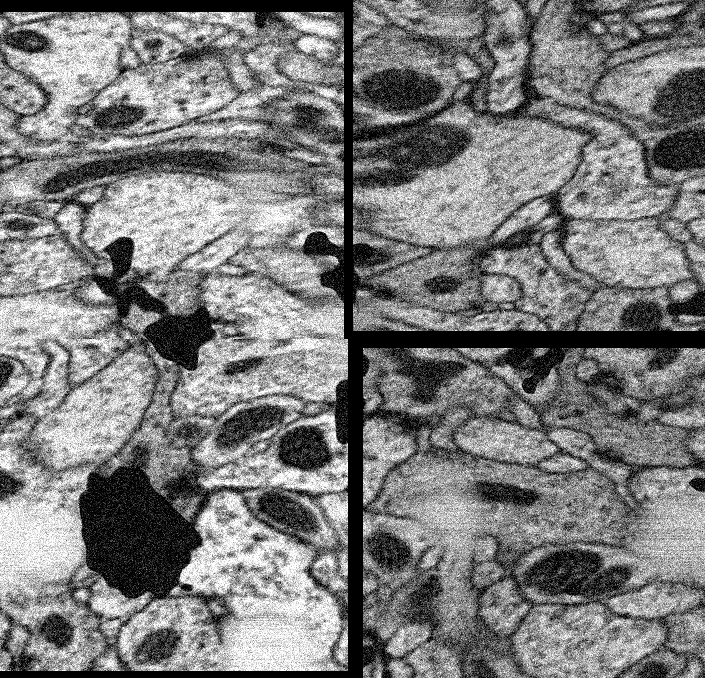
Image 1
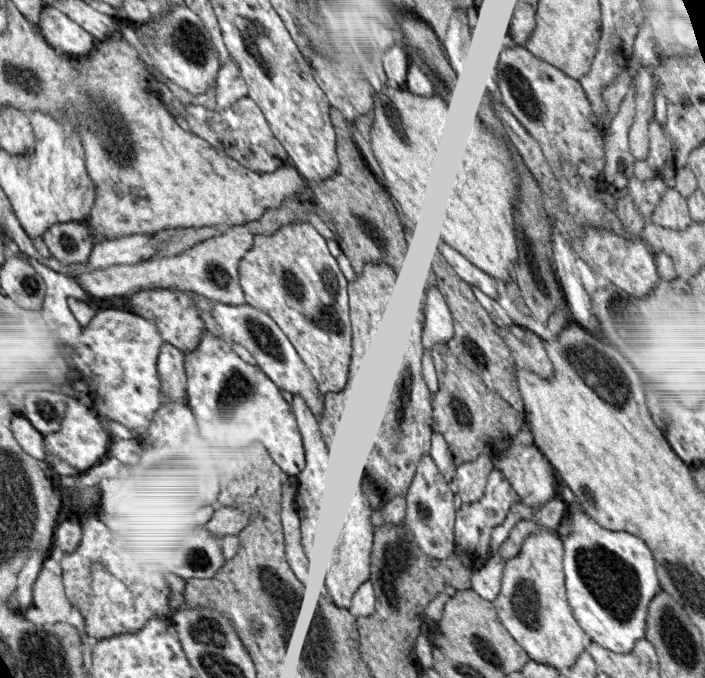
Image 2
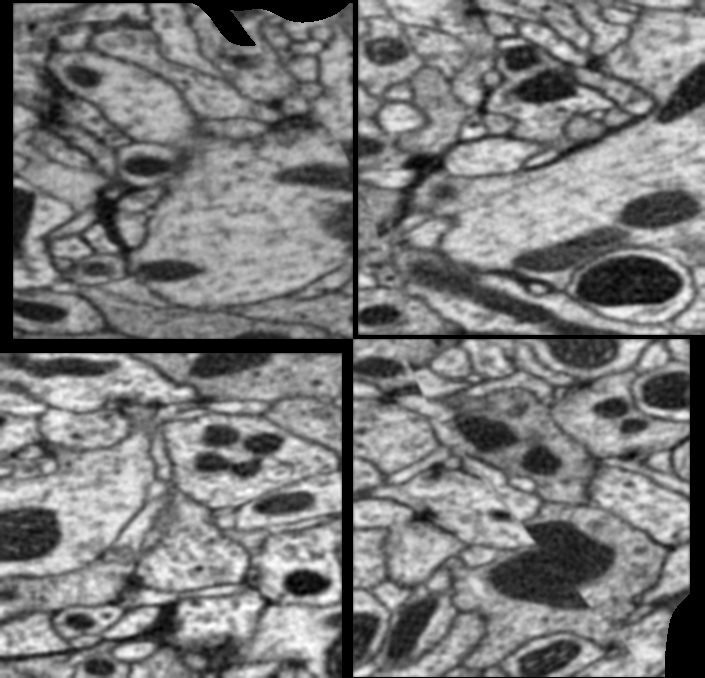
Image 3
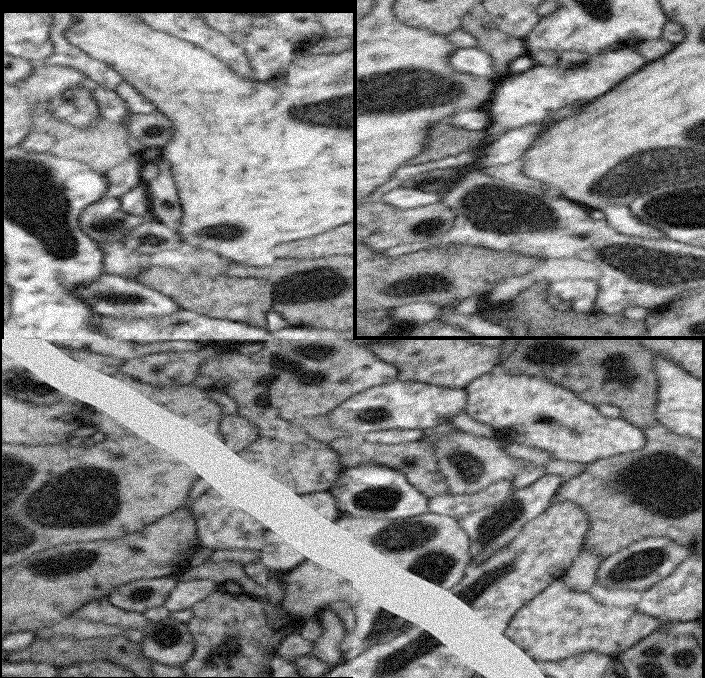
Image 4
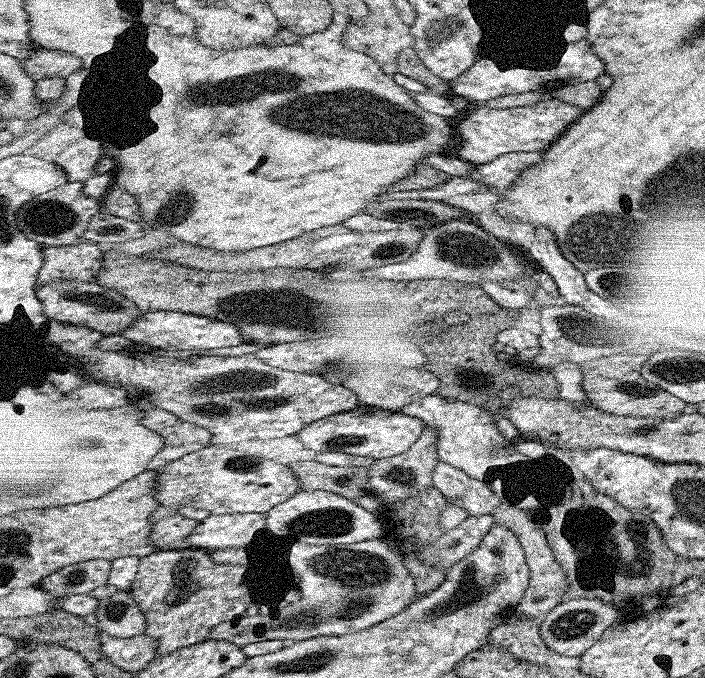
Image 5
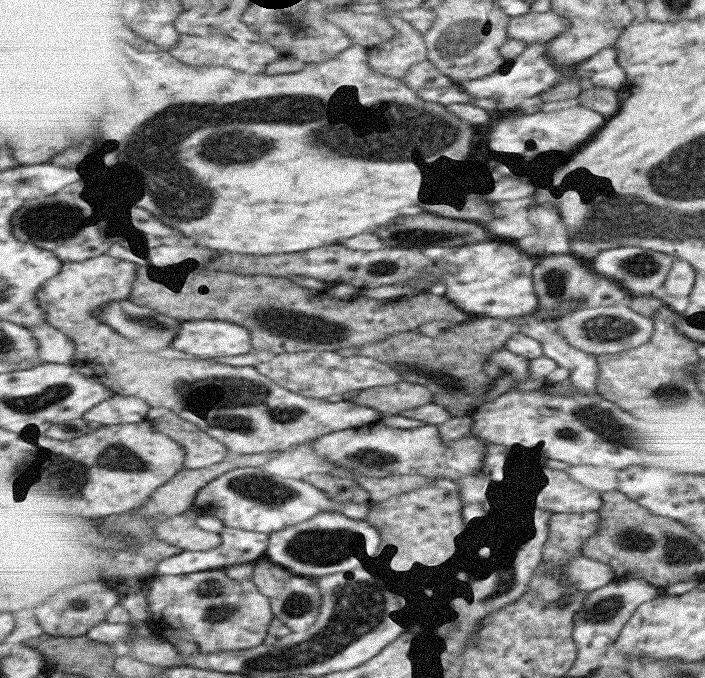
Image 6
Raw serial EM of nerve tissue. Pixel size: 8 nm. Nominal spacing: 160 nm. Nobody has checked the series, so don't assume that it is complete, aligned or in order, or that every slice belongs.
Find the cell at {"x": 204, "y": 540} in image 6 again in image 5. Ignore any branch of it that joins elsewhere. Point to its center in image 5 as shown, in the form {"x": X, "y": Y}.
{"x": 173, "y": 531}

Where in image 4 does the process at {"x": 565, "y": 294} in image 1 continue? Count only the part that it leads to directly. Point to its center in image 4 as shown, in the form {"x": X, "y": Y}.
{"x": 583, "y": 294}

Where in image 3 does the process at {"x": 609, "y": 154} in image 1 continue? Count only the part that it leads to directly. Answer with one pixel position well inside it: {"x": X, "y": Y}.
{"x": 632, "y": 285}

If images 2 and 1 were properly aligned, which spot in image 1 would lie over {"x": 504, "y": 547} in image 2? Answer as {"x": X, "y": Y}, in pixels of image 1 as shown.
{"x": 559, "y": 272}

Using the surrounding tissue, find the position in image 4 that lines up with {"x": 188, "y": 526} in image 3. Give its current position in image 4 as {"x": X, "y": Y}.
{"x": 261, "y": 461}

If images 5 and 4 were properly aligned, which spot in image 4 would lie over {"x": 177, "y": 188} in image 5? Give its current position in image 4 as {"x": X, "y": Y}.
{"x": 225, "y": 201}

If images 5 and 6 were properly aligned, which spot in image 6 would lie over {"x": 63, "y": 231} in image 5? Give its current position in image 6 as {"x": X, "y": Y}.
{"x": 71, "y": 237}

